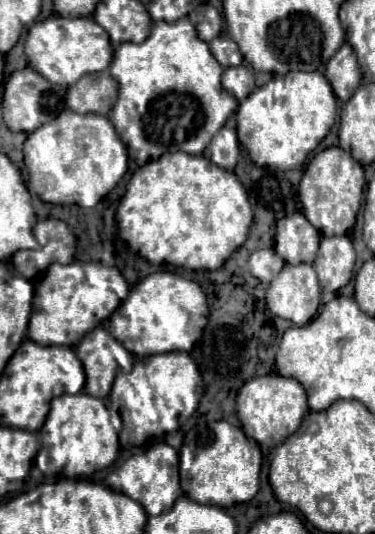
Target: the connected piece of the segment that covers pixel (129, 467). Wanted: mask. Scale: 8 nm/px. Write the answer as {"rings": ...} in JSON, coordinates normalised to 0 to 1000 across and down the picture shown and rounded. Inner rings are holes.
{"rings":[[[429,828],[408,839],[397,839],[392,846],[381,850],[365,850],[365,854],[349,854],[312,884],[296,884],[285,895],[280,895],[280,910],[291,906],[307,921],[328,921],[339,925],[344,933],[365,936],[397,966],[419,966],[419,963],[435,963],[440,955],[451,955],[451,948],[488,925],[483,921],[483,910],[477,910],[477,850],[467,839],[456,839],[451,831]],[[440,869],[461,869],[461,880],[451,880],[456,873],[440,873]]]}

